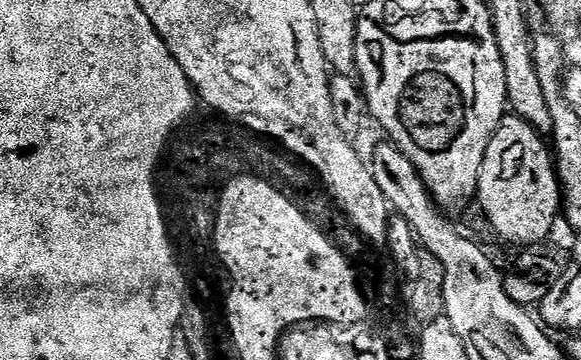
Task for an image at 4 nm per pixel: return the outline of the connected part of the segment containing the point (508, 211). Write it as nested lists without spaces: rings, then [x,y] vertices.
[[[514,113],[505,115],[502,124],[485,149],[485,161],[481,161],[477,200],[487,223],[507,243],[543,243],[555,227],[555,214],[561,211],[561,188],[555,174],[553,151],[546,140],[524,119]]]

